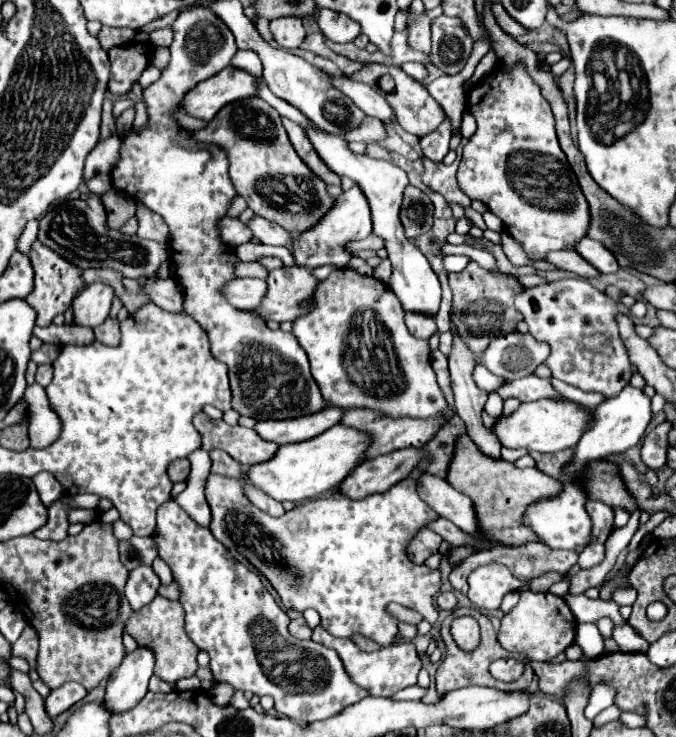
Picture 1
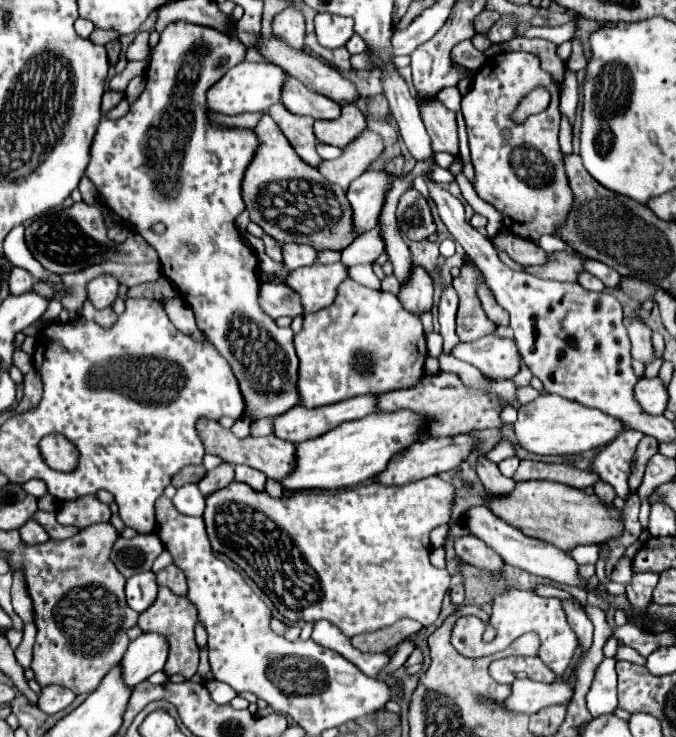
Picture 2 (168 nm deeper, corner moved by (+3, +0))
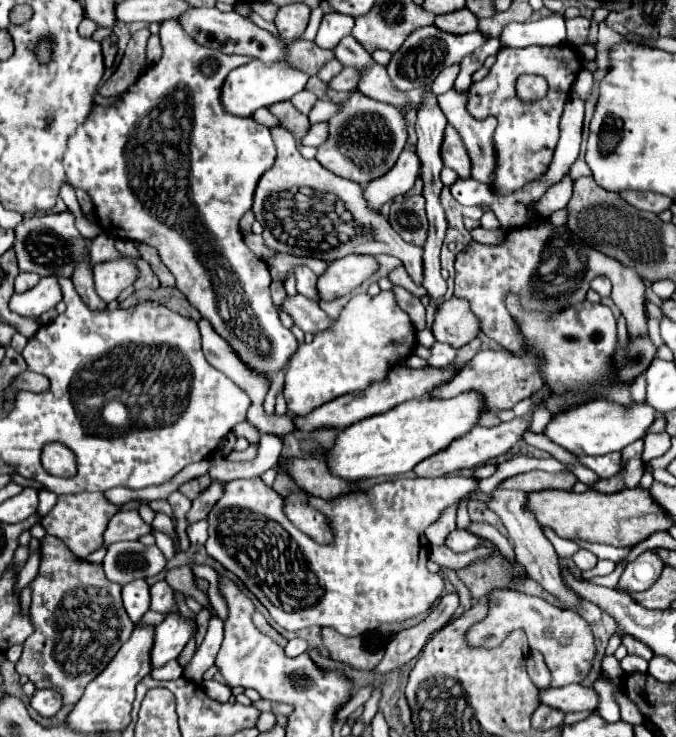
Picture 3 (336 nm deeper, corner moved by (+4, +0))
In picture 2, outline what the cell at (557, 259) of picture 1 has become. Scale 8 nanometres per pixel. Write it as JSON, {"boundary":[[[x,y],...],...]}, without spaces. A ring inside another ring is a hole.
{"boundary":[[[497,234],[493,238],[493,244],[495,244],[495,248],[505,250],[515,262],[519,262],[523,266],[541,266],[541,264],[549,262],[545,250],[535,246],[531,240],[523,240],[513,234],[507,234],[507,236]]]}

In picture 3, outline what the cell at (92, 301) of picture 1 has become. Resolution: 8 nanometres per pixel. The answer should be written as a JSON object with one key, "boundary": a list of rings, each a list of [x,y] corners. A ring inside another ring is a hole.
{"boundary":[[[116,258],[108,262],[100,262],[94,266],[94,282],[96,292],[104,302],[112,302],[120,296],[122,290],[132,286],[138,278],[138,268],[128,258]]]}

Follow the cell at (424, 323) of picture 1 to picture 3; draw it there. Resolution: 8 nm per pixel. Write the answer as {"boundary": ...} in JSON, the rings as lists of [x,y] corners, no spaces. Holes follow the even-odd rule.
{"boundary":[[[272,128],[272,138],[278,150],[278,158],[274,168],[270,168],[258,182],[252,212],[256,220],[264,226],[262,238],[264,244],[274,252],[284,252],[292,256],[310,256],[324,262],[340,260],[348,254],[390,254],[402,260],[406,272],[412,276],[416,284],[422,284],[422,248],[404,242],[390,226],[390,222],[382,216],[380,210],[368,208],[364,200],[364,188],[358,182],[340,178],[326,170],[316,160],[306,160],[298,152],[294,136],[284,128]]]}

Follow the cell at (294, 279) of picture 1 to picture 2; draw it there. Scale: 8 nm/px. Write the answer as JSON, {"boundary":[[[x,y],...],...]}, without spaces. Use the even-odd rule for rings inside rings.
{"boundary":[[[315,262],[311,266],[291,270],[285,278],[285,284],[289,284],[299,294],[303,314],[309,314],[333,304],[337,286],[345,278],[347,278],[347,268],[341,262],[329,266]]]}

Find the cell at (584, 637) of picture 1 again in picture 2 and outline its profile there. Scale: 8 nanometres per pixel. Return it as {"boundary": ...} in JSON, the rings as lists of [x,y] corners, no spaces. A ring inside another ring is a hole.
{"boundary":[[[603,658],[603,662],[597,666],[595,680],[587,694],[587,708],[593,718],[613,714],[617,708],[617,674],[613,658]]]}

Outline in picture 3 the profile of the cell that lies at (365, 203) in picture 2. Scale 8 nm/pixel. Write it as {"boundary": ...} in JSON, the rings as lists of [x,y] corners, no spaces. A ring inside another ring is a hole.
{"boundary":[[[404,150],[396,166],[384,174],[380,180],[372,180],[364,186],[364,198],[372,208],[382,208],[382,204],[392,202],[396,196],[406,194],[414,188],[416,178],[420,176],[420,158],[416,152]]]}

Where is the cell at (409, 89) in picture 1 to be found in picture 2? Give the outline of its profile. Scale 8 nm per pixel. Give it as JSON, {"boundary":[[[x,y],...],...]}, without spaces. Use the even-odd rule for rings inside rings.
{"boundary":[[[439,98],[433,100],[419,100],[419,110],[427,134],[431,138],[433,152],[449,152],[457,156],[459,152],[459,138],[457,138],[457,122],[455,114],[447,110]]]}

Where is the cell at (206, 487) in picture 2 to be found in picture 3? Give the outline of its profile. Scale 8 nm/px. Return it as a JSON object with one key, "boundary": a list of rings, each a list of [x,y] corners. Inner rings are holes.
{"boundary":[[[212,482],[212,486],[208,490],[204,490],[194,502],[192,502],[192,508],[186,516],[186,524],[190,526],[192,522],[198,522],[198,520],[206,520],[208,512],[212,510],[212,506],[220,500],[222,496],[222,486],[220,482]]]}

